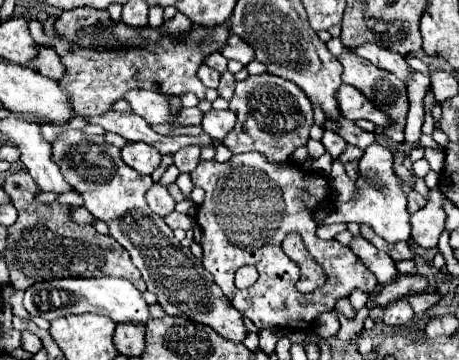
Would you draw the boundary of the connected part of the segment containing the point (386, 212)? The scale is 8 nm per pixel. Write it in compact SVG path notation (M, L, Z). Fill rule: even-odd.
M372 143L364 151L360 159L356 189L358 197L352 203L330 203L324 207L316 207L312 213L316 217L316 223L368 223L388 243L410 239L410 213L406 211L406 193L400 179L392 171L392 153L384 145Z

